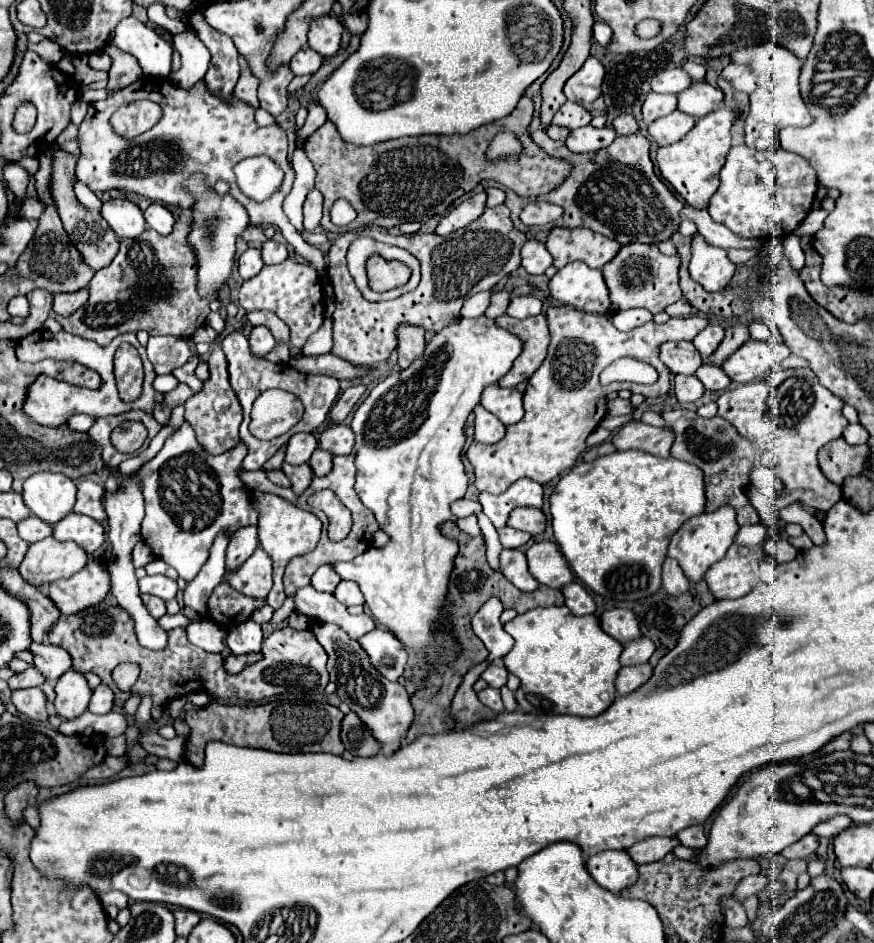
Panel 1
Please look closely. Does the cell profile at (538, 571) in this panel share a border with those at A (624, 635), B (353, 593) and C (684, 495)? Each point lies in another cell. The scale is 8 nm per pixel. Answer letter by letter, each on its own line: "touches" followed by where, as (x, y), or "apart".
A: apart
B: apart
C: touches (566, 559)

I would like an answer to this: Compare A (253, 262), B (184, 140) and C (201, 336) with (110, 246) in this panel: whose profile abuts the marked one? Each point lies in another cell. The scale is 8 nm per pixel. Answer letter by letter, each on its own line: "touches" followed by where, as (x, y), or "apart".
A: apart
B: touches (75, 169)
C: apart

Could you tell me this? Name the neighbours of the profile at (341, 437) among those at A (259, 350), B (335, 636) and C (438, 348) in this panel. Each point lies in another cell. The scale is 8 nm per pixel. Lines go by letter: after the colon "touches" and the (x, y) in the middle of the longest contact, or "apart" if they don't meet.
A: apart
B: apart
C: touches (354, 438)

